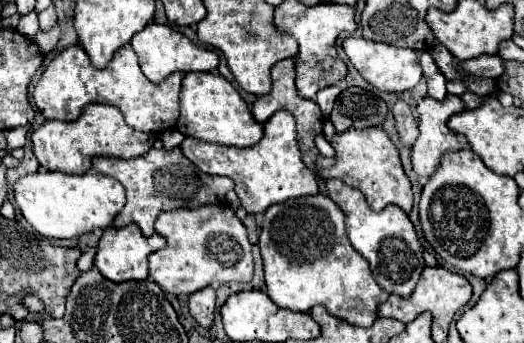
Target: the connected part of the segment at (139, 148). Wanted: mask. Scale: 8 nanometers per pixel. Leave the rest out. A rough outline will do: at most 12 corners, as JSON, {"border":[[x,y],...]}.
{"border":[[110,104],[32,132],[42,168],[84,174],[94,156],[136,158],[152,138]]}

